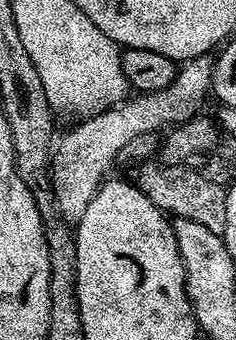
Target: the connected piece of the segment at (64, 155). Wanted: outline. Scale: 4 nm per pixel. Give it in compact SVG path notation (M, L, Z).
M212 56L196 57L178 68L175 79L163 91L137 93L128 99L96 113L93 117L78 120L70 133L60 134L53 150L51 184L53 198L57 200L57 212L70 223L81 220L83 211L91 207L97 190L106 180L109 168L121 156L123 147L140 133L157 133L166 127L179 125L198 116L201 103L208 98L213 84Z

